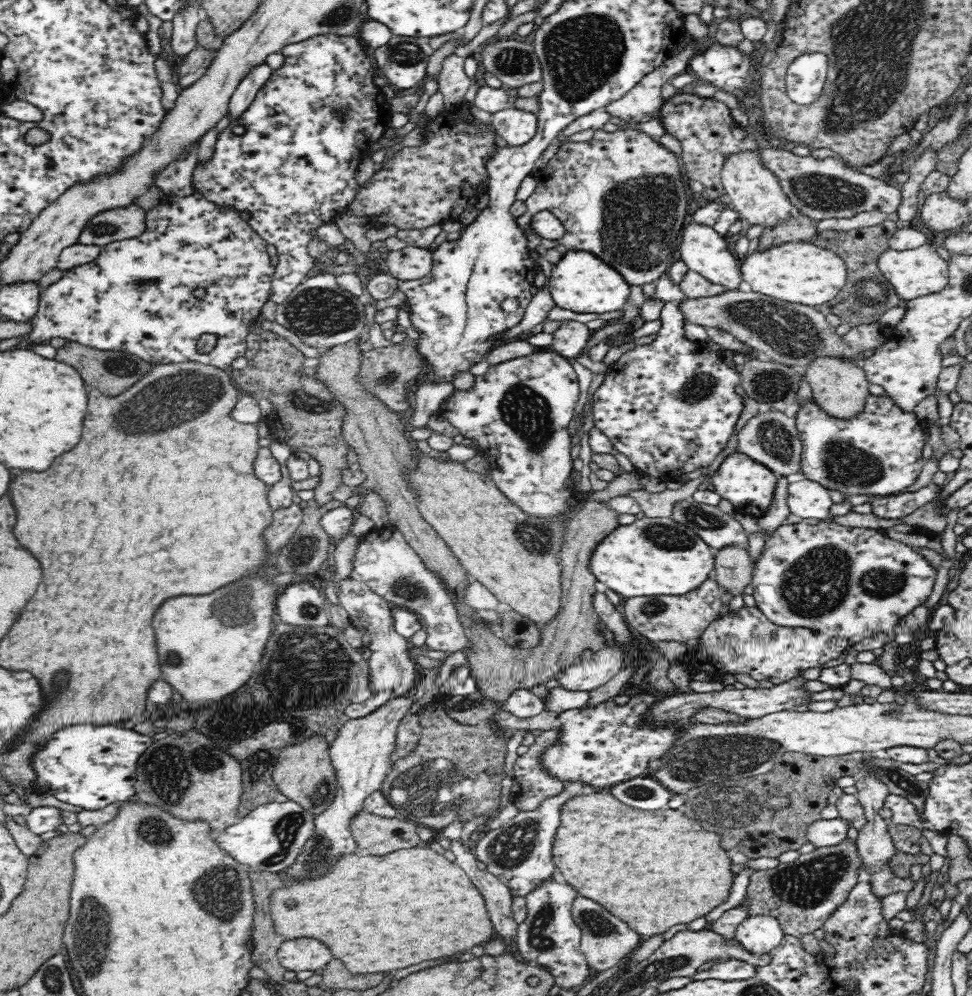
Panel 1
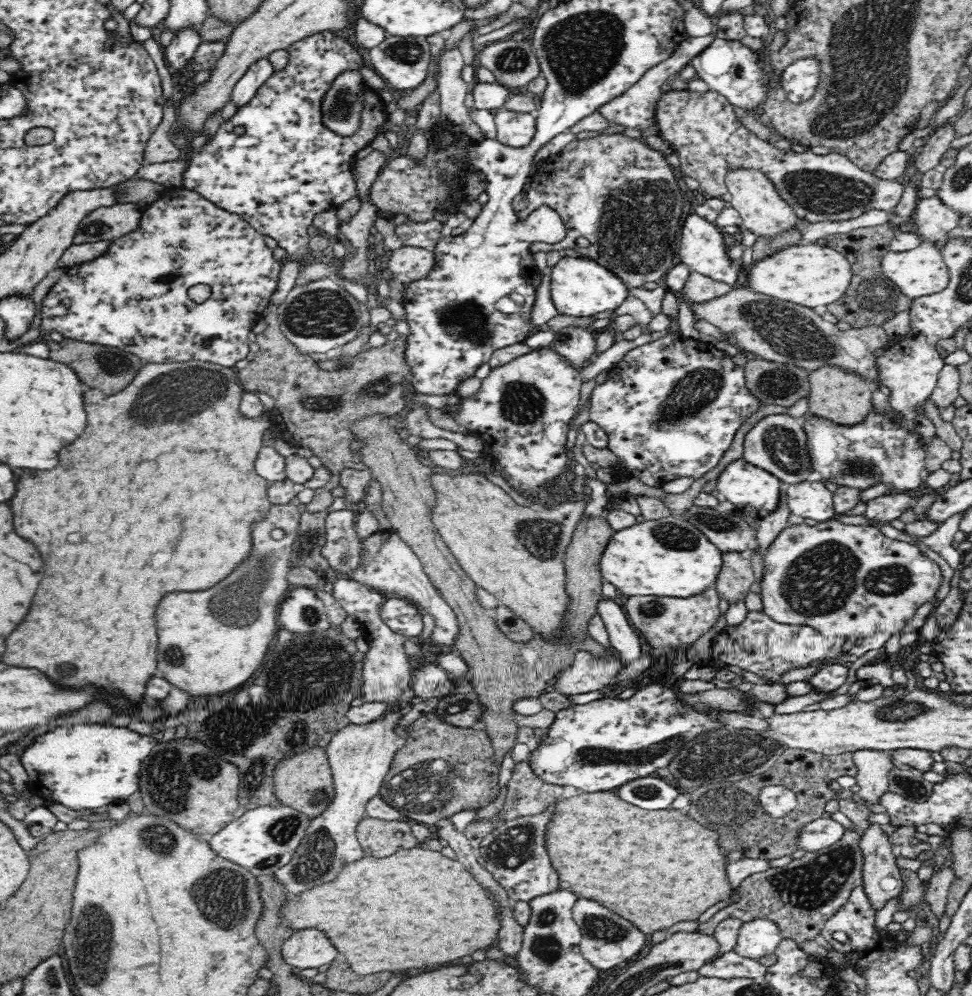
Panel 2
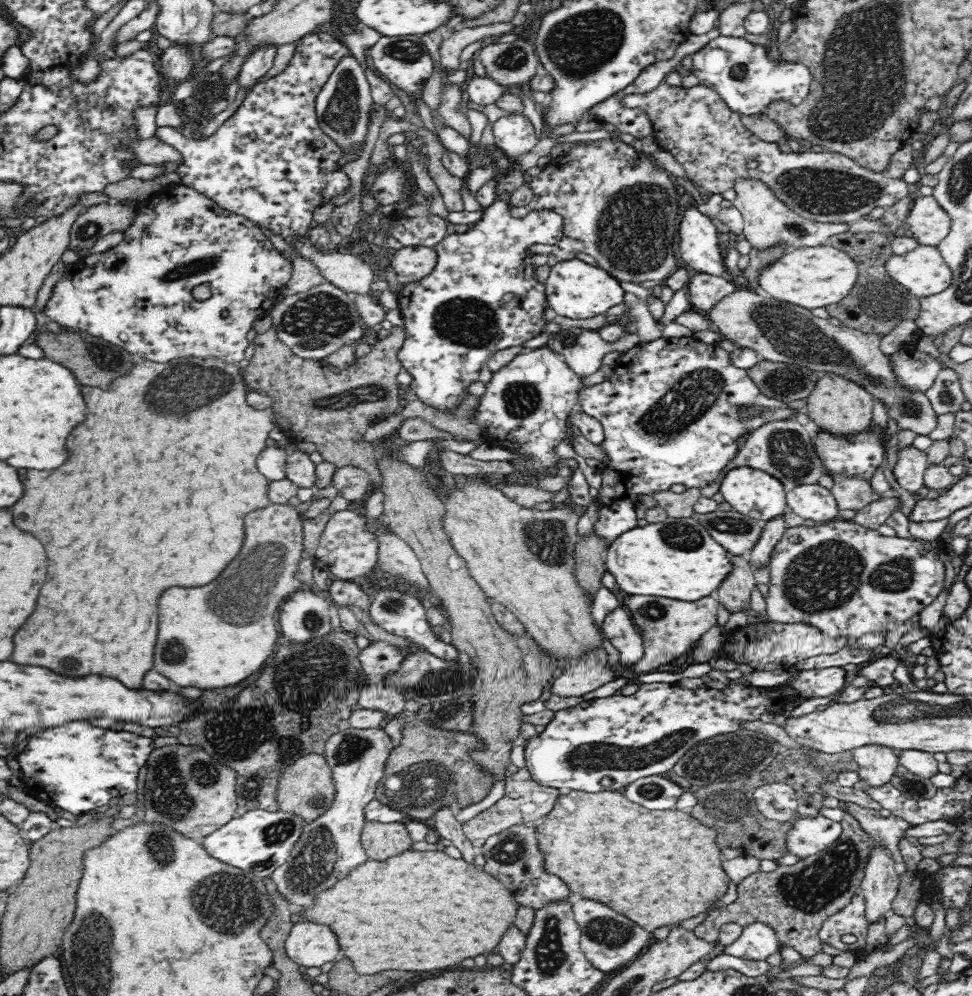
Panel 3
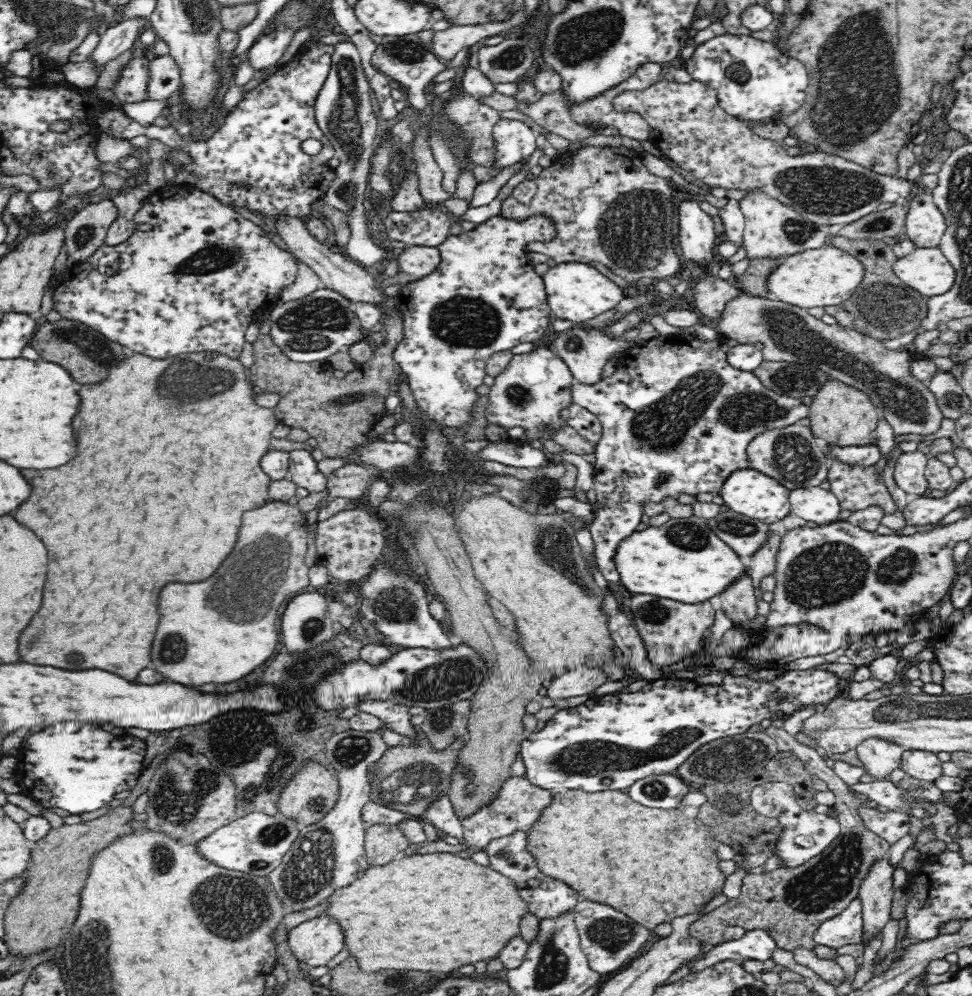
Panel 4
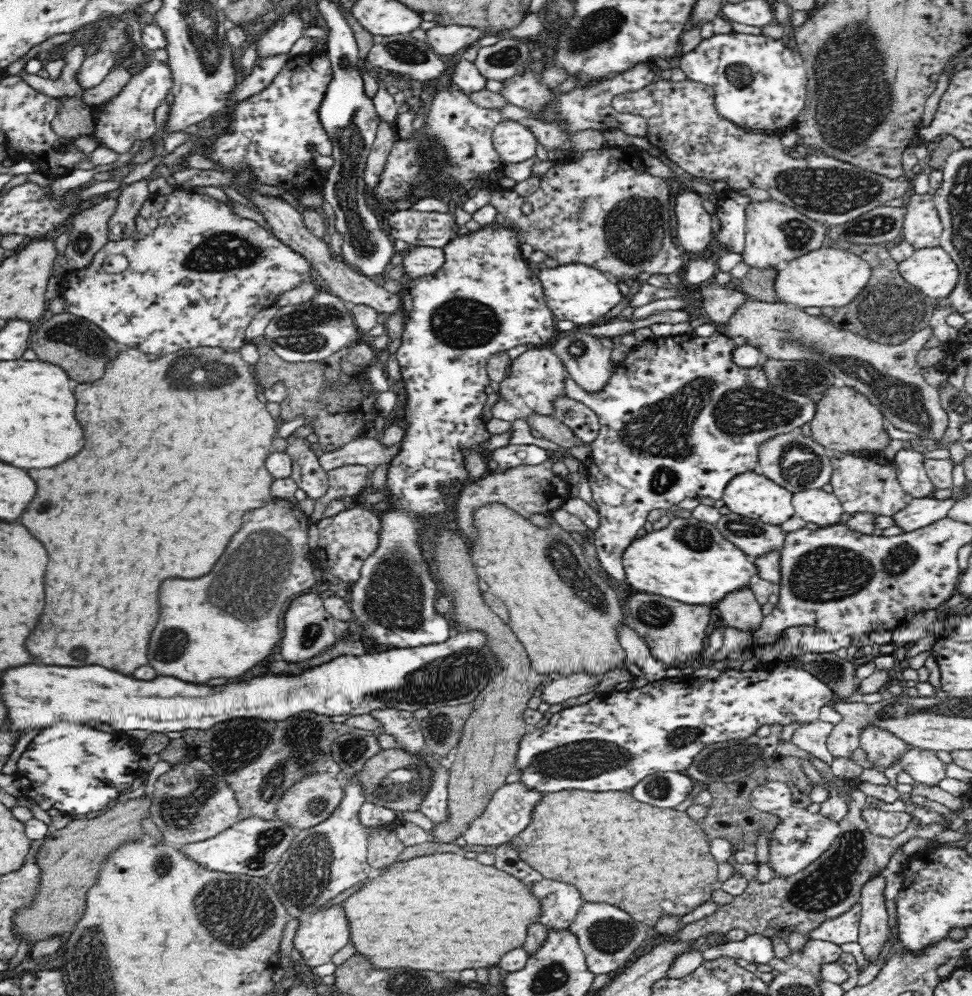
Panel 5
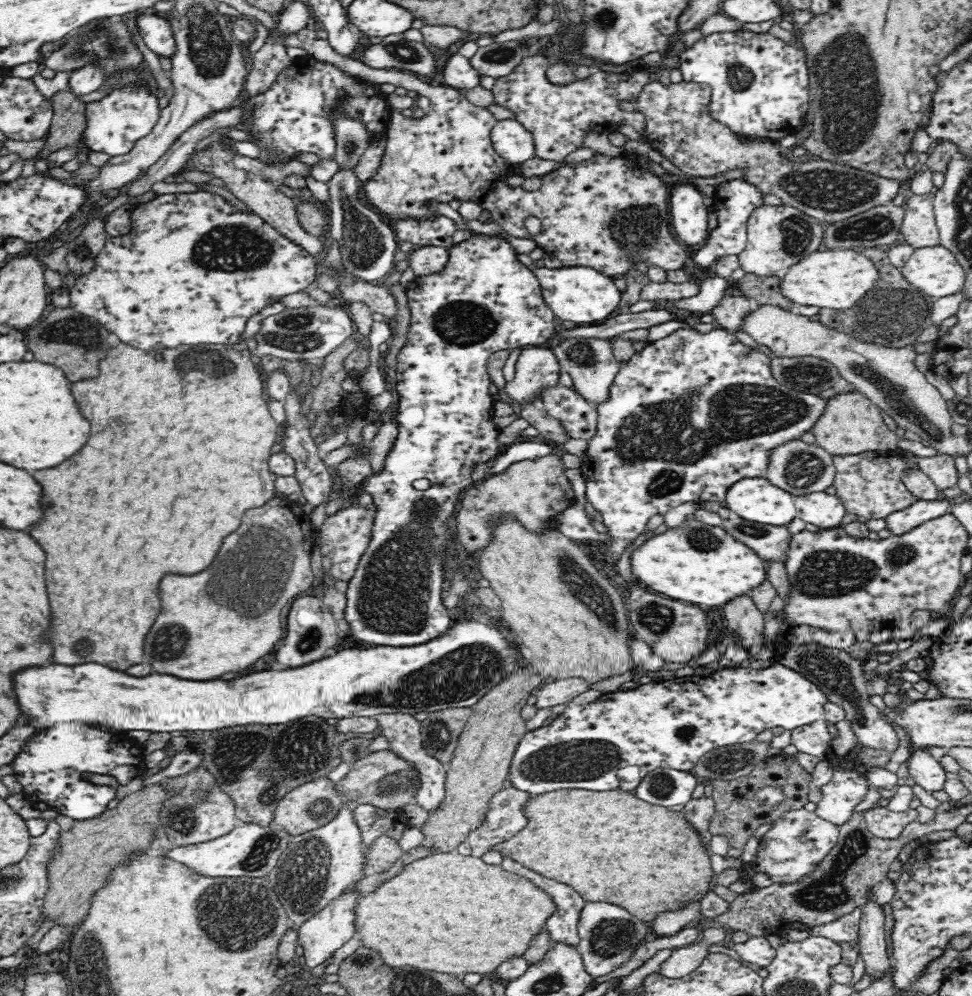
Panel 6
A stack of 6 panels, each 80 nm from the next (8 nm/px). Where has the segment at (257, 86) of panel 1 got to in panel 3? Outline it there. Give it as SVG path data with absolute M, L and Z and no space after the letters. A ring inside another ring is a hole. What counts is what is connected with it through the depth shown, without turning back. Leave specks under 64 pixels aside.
M260 47L260 50L252 53L252 56L242 65L242 72L237 78L239 89L246 89L246 94L252 92L252 88L260 84L262 79L272 68L277 47Z

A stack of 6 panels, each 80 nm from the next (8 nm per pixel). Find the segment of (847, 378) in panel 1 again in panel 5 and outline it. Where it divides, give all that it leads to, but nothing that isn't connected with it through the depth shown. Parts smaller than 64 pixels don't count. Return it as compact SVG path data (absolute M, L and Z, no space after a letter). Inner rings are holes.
M832 384L822 392L822 398L816 403L816 412L810 420L813 439L838 452L852 450L874 450L886 448L891 438L882 425L883 414L875 407L867 396L848 386L837 387Z

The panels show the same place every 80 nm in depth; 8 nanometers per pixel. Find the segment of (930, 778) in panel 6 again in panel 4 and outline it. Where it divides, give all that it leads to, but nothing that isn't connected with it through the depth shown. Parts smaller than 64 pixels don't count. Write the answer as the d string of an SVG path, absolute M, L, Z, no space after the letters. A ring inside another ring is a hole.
M905 749L901 756L901 768L909 776L930 782L942 776L942 762L936 753L925 750Z

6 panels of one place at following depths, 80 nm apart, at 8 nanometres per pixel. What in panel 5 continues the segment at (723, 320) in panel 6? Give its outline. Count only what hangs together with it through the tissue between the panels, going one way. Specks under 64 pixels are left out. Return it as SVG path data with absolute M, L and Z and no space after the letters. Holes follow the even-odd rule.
M713 279L699 285L702 308L713 324L726 325L734 308L748 298L742 291L736 291L725 284L718 284Z

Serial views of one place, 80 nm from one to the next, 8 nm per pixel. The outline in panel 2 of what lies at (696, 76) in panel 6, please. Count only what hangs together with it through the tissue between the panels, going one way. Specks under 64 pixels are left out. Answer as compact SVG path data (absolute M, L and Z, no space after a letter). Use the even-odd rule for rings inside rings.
M716 38L699 56L692 58L690 65L696 70L697 78L704 81L711 91L722 94L731 105L746 111L759 107L769 90L771 76L762 70L764 67L760 61L762 53L753 52L740 41L730 42ZM816 57L800 58L790 64L782 75L781 89L788 101L802 104L814 98L822 76L822 65Z

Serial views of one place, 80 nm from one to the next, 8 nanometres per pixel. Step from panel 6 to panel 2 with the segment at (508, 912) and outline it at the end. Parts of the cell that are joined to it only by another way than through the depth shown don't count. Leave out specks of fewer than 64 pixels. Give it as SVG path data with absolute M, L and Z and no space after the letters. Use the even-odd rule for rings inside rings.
M424 845L408 850L398 850L388 858L376 858L367 854L350 862L340 870L334 882L314 886L298 896L286 898L280 921L292 932L304 928L320 928L332 940L336 950L346 956L356 974L394 972L408 968L426 968L436 964L450 964L456 958L468 956L474 950L484 950L494 944L500 930L496 918L496 904L470 871L455 859L447 858L440 851Z

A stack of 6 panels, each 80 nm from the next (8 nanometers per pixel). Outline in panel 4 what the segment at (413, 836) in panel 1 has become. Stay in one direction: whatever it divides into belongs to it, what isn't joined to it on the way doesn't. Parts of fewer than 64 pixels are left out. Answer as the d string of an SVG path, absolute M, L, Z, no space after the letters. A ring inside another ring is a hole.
M386 824L366 827L364 842L369 862L378 866L398 858L411 844L398 825Z

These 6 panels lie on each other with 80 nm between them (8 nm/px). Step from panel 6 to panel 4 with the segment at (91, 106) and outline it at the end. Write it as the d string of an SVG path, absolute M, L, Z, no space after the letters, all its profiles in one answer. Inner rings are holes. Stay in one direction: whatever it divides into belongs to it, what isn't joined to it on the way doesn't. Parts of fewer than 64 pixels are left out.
M172 55L152 56L150 62L150 100L164 100L179 93L182 88L182 69Z

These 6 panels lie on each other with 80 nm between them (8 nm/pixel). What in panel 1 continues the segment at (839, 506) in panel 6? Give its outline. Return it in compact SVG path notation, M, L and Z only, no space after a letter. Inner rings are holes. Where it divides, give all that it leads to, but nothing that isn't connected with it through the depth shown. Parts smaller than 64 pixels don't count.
M803 479L787 486L787 503L790 512L800 518L831 519L833 505L829 490L818 482Z

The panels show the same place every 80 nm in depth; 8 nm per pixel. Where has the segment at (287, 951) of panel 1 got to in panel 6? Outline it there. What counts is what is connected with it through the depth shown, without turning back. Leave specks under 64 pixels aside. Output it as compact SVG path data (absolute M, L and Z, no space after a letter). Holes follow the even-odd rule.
M345 891L297 928L297 944L303 947L304 963L310 968L313 969L315 966L326 963L338 948L344 946L350 938L354 938L354 932L356 932L356 928L354 928L356 898L358 898L356 892L346 894Z

